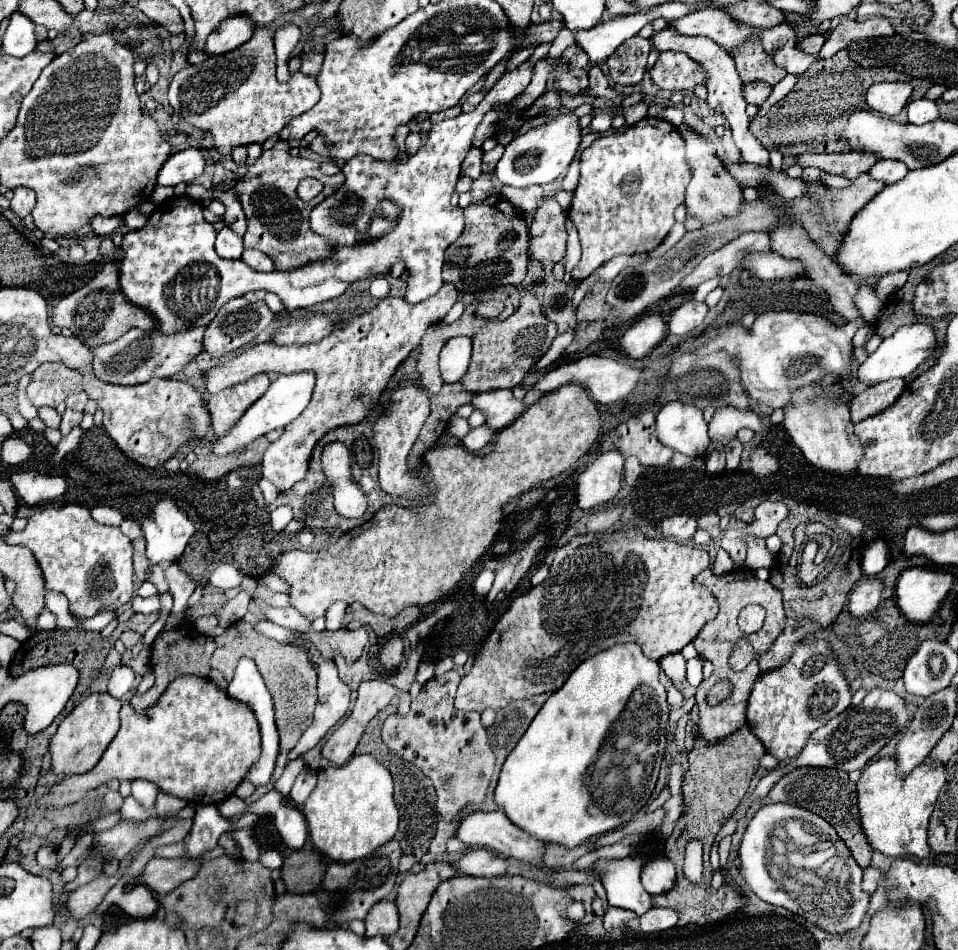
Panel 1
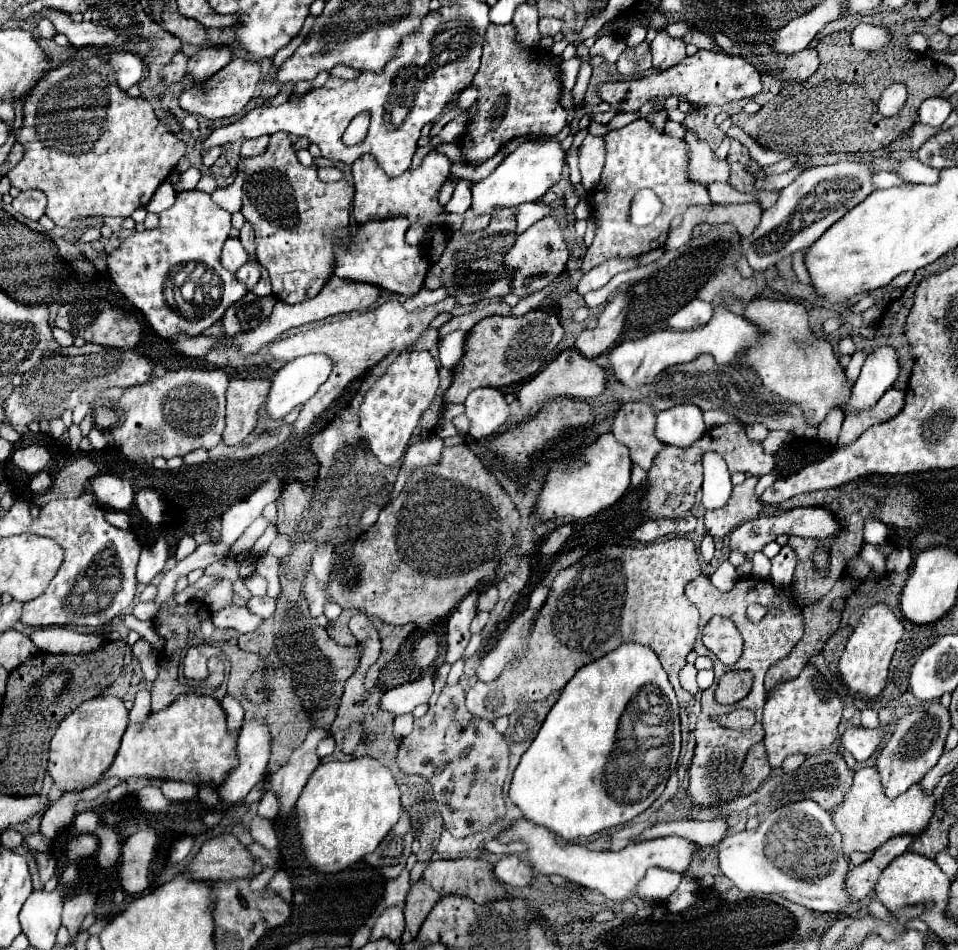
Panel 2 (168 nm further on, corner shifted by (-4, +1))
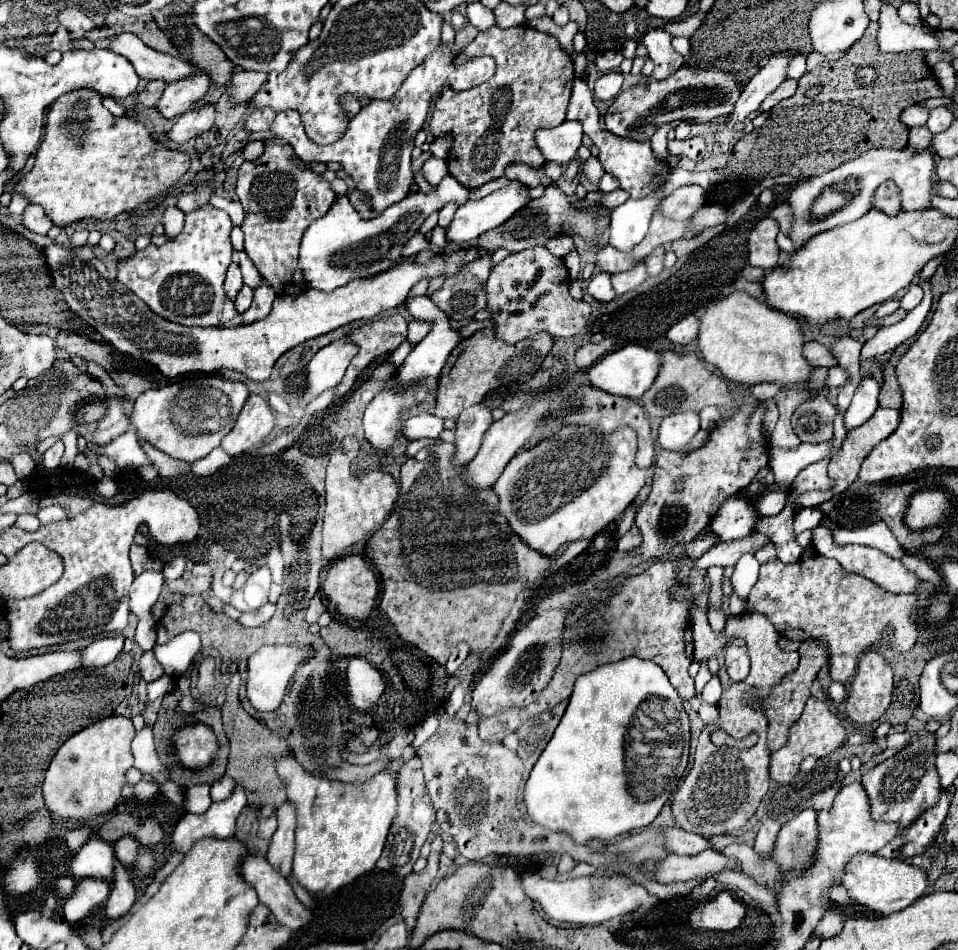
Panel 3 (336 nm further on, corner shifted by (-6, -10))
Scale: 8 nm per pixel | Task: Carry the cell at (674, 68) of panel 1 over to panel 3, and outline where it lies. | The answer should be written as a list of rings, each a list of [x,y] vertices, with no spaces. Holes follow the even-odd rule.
[[[653,28],[645,32],[641,38],[641,44],[647,48],[649,58],[655,62],[653,78],[663,80],[671,76],[671,72],[679,70],[683,66],[683,56],[677,54],[671,46],[671,34],[665,32],[663,28]]]

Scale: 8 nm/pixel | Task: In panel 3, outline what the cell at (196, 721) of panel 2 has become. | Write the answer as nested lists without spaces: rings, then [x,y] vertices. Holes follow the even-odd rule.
[[[193,724],[177,730],[173,744],[179,762],[191,770],[207,766],[217,754],[217,738],[203,724]]]

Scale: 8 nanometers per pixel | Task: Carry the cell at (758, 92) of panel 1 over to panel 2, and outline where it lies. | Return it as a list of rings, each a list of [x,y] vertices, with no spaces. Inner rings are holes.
[[[697,51],[697,55],[685,57],[681,65],[675,65],[673,69],[663,73],[647,75],[643,79],[633,79],[633,81],[601,83],[597,89],[597,95],[621,113],[627,113],[627,111],[635,113],[651,97],[667,99],[669,95],[677,95],[677,97],[685,97],[689,103],[699,103],[707,107],[707,105],[723,105],[737,99],[751,99],[761,91],[763,91],[761,73],[747,59],[733,57],[727,53]]]

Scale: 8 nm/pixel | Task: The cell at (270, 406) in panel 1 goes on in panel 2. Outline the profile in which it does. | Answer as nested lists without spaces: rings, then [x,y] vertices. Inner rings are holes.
[[[325,355],[297,357],[297,361],[291,361],[285,367],[281,367],[273,377],[273,387],[271,387],[271,393],[269,393],[267,403],[265,403],[267,417],[273,421],[279,421],[285,415],[289,415],[293,409],[297,409],[299,405],[309,401],[317,393],[317,389],[327,381],[331,371],[333,371],[333,363]]]

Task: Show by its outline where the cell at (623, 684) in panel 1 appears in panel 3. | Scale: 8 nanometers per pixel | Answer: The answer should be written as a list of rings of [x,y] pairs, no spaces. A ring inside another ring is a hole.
[[[629,656],[619,662],[599,666],[575,682],[569,706],[557,730],[531,770],[525,786],[527,816],[547,830],[569,834],[577,844],[587,844],[587,840],[609,842],[631,830],[645,828],[675,794],[687,768],[689,742],[691,728],[683,700],[657,664]]]

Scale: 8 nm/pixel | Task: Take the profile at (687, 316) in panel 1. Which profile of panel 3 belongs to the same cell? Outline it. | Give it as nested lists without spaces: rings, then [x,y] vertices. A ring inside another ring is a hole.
[[[691,314],[683,318],[679,324],[673,324],[673,328],[667,332],[667,338],[675,344],[685,346],[697,338],[697,330],[699,330],[699,320]]]

